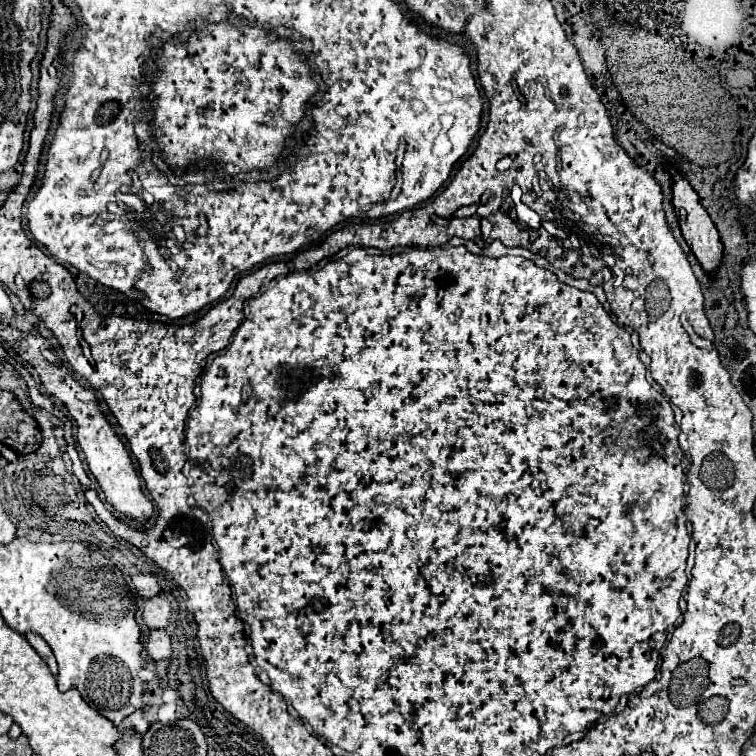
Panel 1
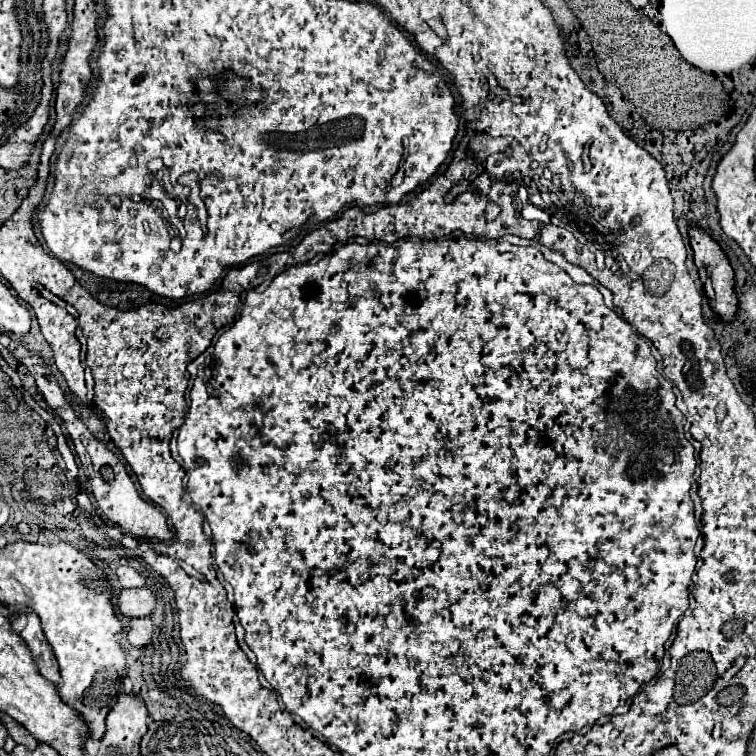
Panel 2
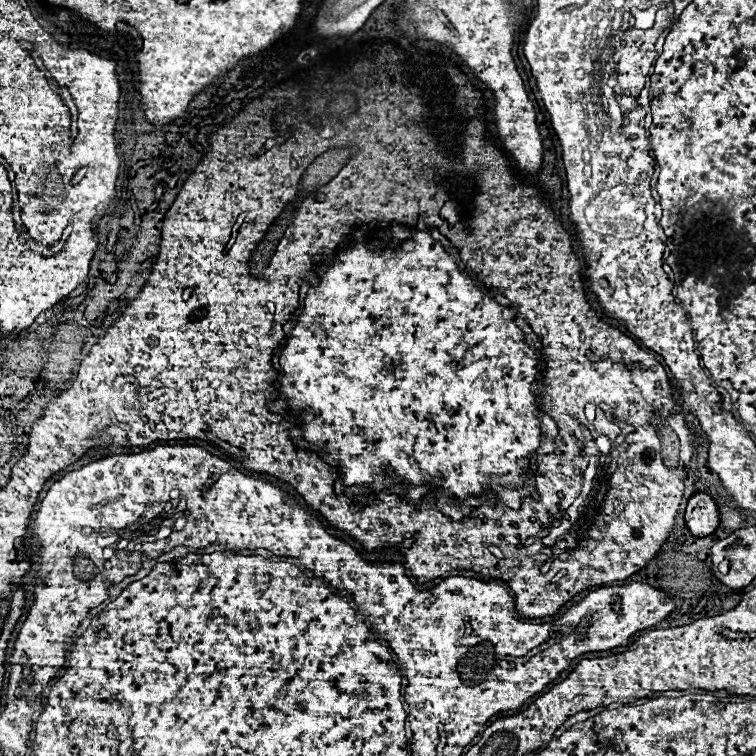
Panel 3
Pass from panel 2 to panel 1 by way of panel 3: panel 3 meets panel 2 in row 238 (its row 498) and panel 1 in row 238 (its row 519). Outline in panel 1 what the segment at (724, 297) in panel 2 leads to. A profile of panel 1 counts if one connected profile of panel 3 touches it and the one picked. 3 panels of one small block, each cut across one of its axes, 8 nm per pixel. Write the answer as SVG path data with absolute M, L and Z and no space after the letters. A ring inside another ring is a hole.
M670 168L670 174L672 174L672 180L674 180L674 186L672 186L674 200L672 200L672 204L674 204L674 210L676 210L680 228L682 228L682 236L684 236L686 244L690 246L690 250L694 252L694 256L698 258L702 270L704 270L708 276L714 276L714 274L716 274L716 268L720 266L720 262L722 262L722 258L724 258L722 242L720 242L718 230L716 230L716 226L712 224L708 212L700 206L700 202L698 202L698 194L692 190L692 186L680 176L678 170Z

